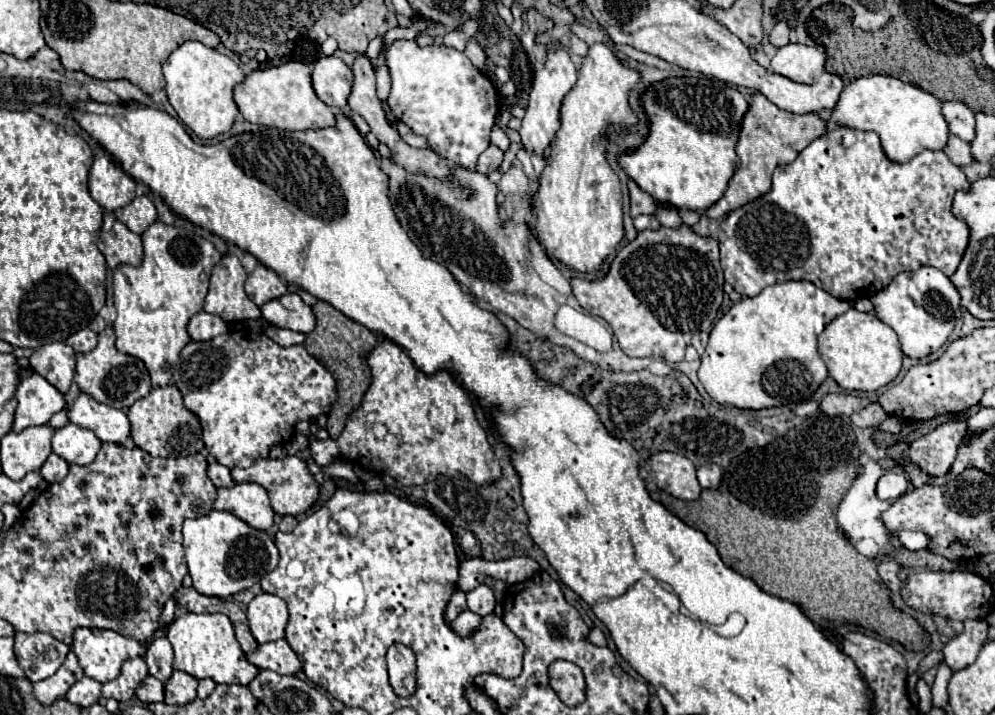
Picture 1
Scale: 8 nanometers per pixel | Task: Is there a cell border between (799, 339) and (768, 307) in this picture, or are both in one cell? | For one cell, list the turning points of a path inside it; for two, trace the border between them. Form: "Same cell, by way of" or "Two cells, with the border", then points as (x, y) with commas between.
Same cell, by way of (784, 322)

